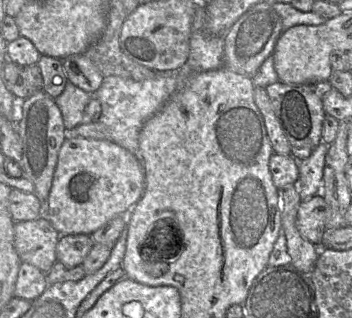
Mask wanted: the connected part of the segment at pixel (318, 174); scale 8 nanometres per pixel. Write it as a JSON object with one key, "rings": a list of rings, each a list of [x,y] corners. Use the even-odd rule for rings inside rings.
{"rings":[[[323,140],[312,154],[298,160],[299,178],[296,182],[301,202],[314,196],[324,197],[324,167],[329,145]]]}

